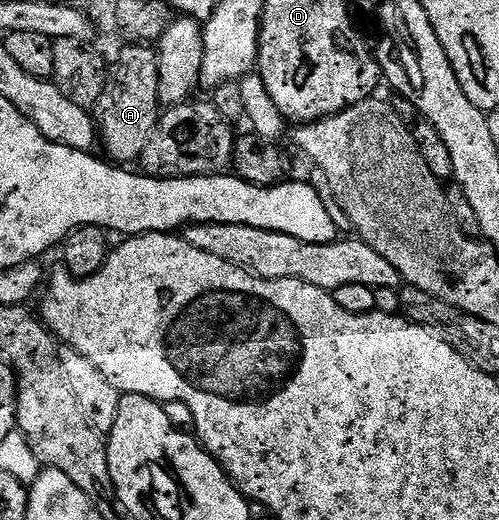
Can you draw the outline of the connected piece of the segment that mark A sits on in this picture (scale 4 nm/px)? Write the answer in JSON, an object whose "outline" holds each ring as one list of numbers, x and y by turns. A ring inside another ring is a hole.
{"outline":[[128,44,116,56,116,61,107,65,104,73,104,89,102,90,102,98,98,98,94,109,94,123,98,129,98,144,102,149,104,147,103,155,107,157,111,163,117,166,132,166,137,163,142,154,142,150,146,150,146,142,150,142,150,134,154,134,154,126,160,121,162,115,162,105,158,98,158,58,156,57,157,49,152,46,145,46,143,44]]}

